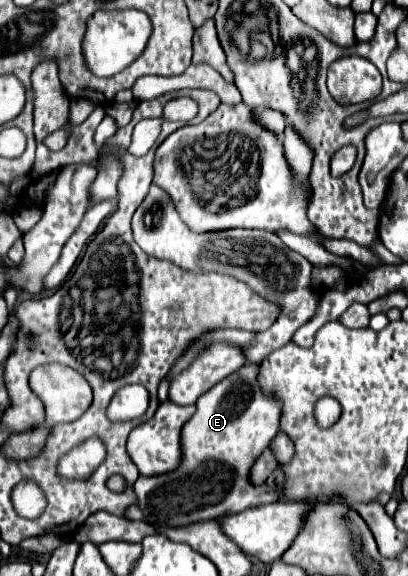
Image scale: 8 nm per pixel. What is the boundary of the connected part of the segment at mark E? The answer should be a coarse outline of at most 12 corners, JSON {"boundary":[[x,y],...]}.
{"boundary":[[245,364],[197,400],[183,464],[133,484],[159,532],[278,500],[249,472],[281,402]]}

